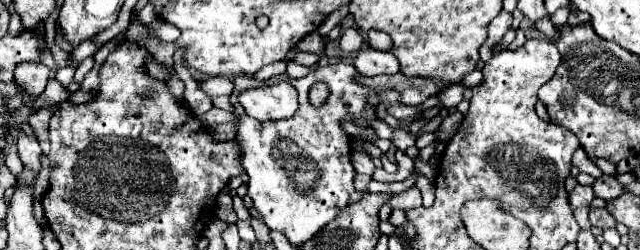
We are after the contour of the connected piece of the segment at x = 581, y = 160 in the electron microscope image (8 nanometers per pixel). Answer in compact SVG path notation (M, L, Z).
M579 147L577 151L575 151L575 155L573 155L573 165L577 167L577 169L581 169L583 173L589 173L589 175L593 175L595 179L599 179L603 173L601 173L601 169L585 155L585 151Z

